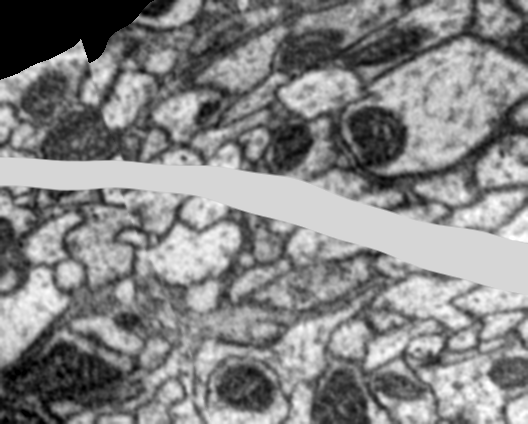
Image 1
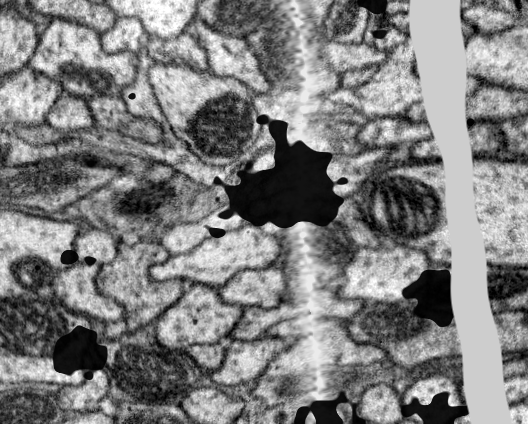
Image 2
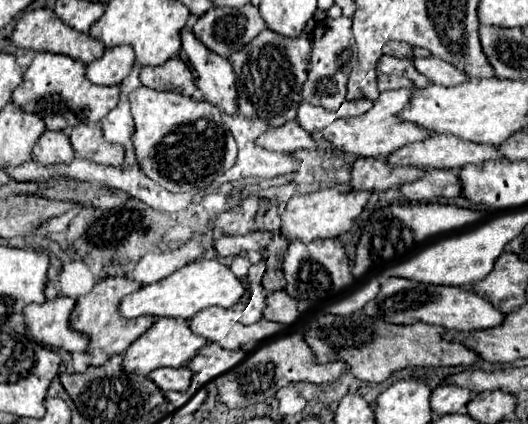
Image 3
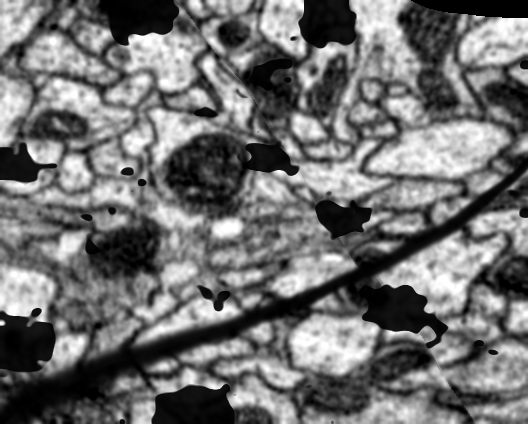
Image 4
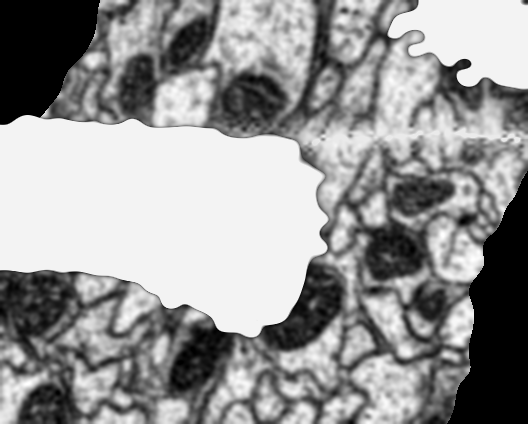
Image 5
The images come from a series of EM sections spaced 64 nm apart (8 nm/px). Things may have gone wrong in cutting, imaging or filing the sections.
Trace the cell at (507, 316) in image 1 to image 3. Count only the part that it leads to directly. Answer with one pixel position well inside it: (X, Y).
(440, 72)

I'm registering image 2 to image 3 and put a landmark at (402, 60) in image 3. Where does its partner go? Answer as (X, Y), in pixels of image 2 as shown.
(399, 18)

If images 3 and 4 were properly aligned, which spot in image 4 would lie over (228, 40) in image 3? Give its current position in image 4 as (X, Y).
(232, 47)

